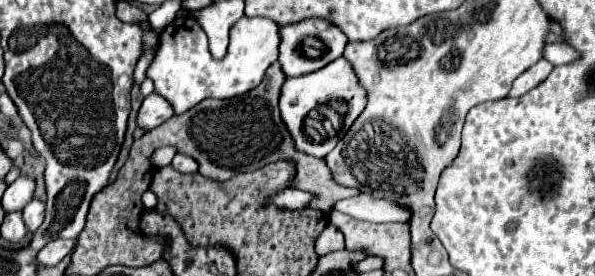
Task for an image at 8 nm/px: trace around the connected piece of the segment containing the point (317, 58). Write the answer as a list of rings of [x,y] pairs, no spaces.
[[[307,19],[295,25],[281,27],[279,35],[281,35],[279,63],[287,77],[301,77],[325,67],[329,61],[335,61],[337,57],[341,57],[347,45],[347,37],[335,25],[331,27],[331,23],[323,19]]]

